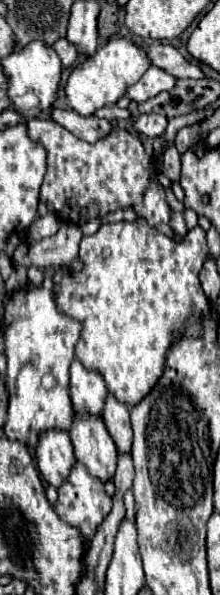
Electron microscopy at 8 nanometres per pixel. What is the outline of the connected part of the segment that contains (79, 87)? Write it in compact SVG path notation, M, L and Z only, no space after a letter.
M128 39L108 41L104 47L98 47L94 55L86 57L80 65L72 69L64 87L64 103L80 115L94 115L96 109L114 105L122 95L126 95L128 87L132 87L148 67L150 61L146 57L146 51L134 45L132 41Z

